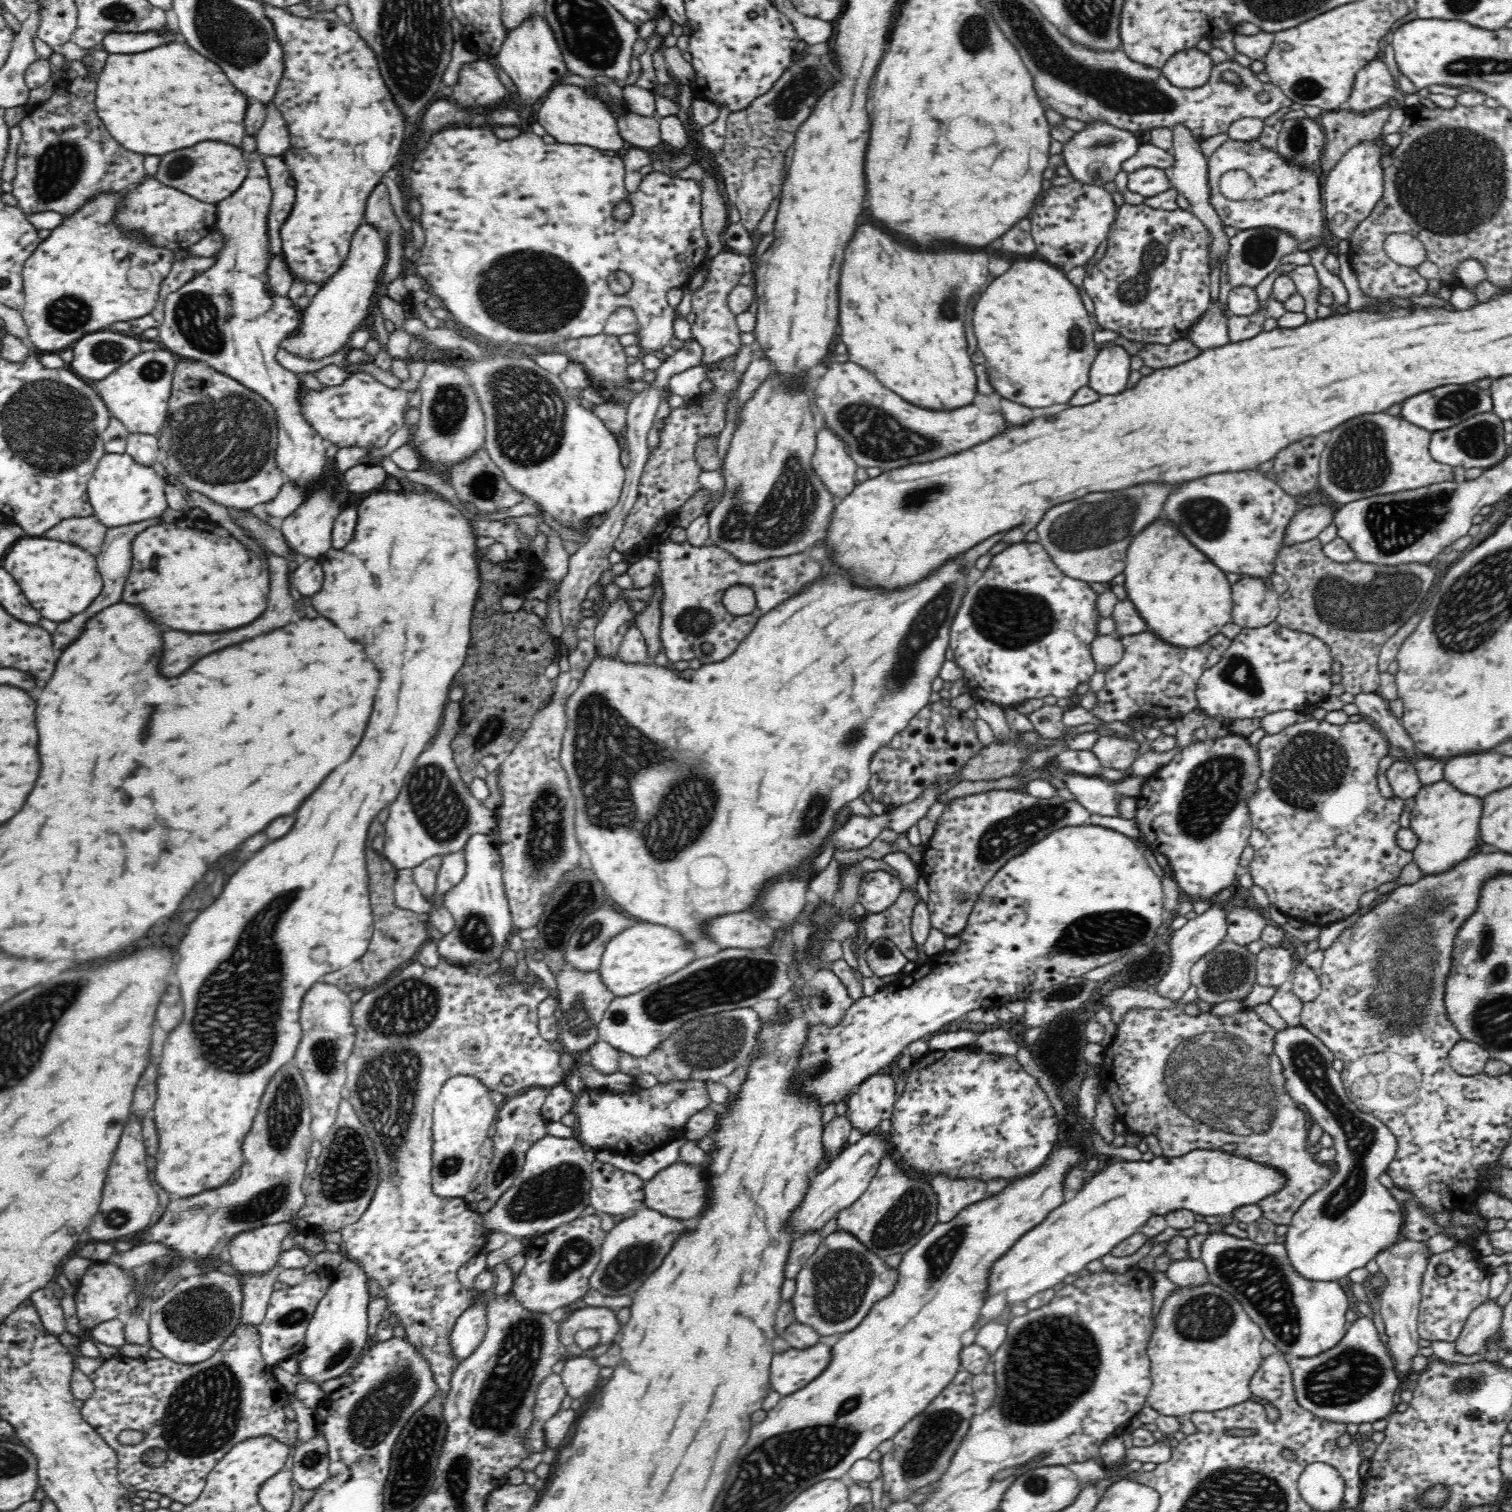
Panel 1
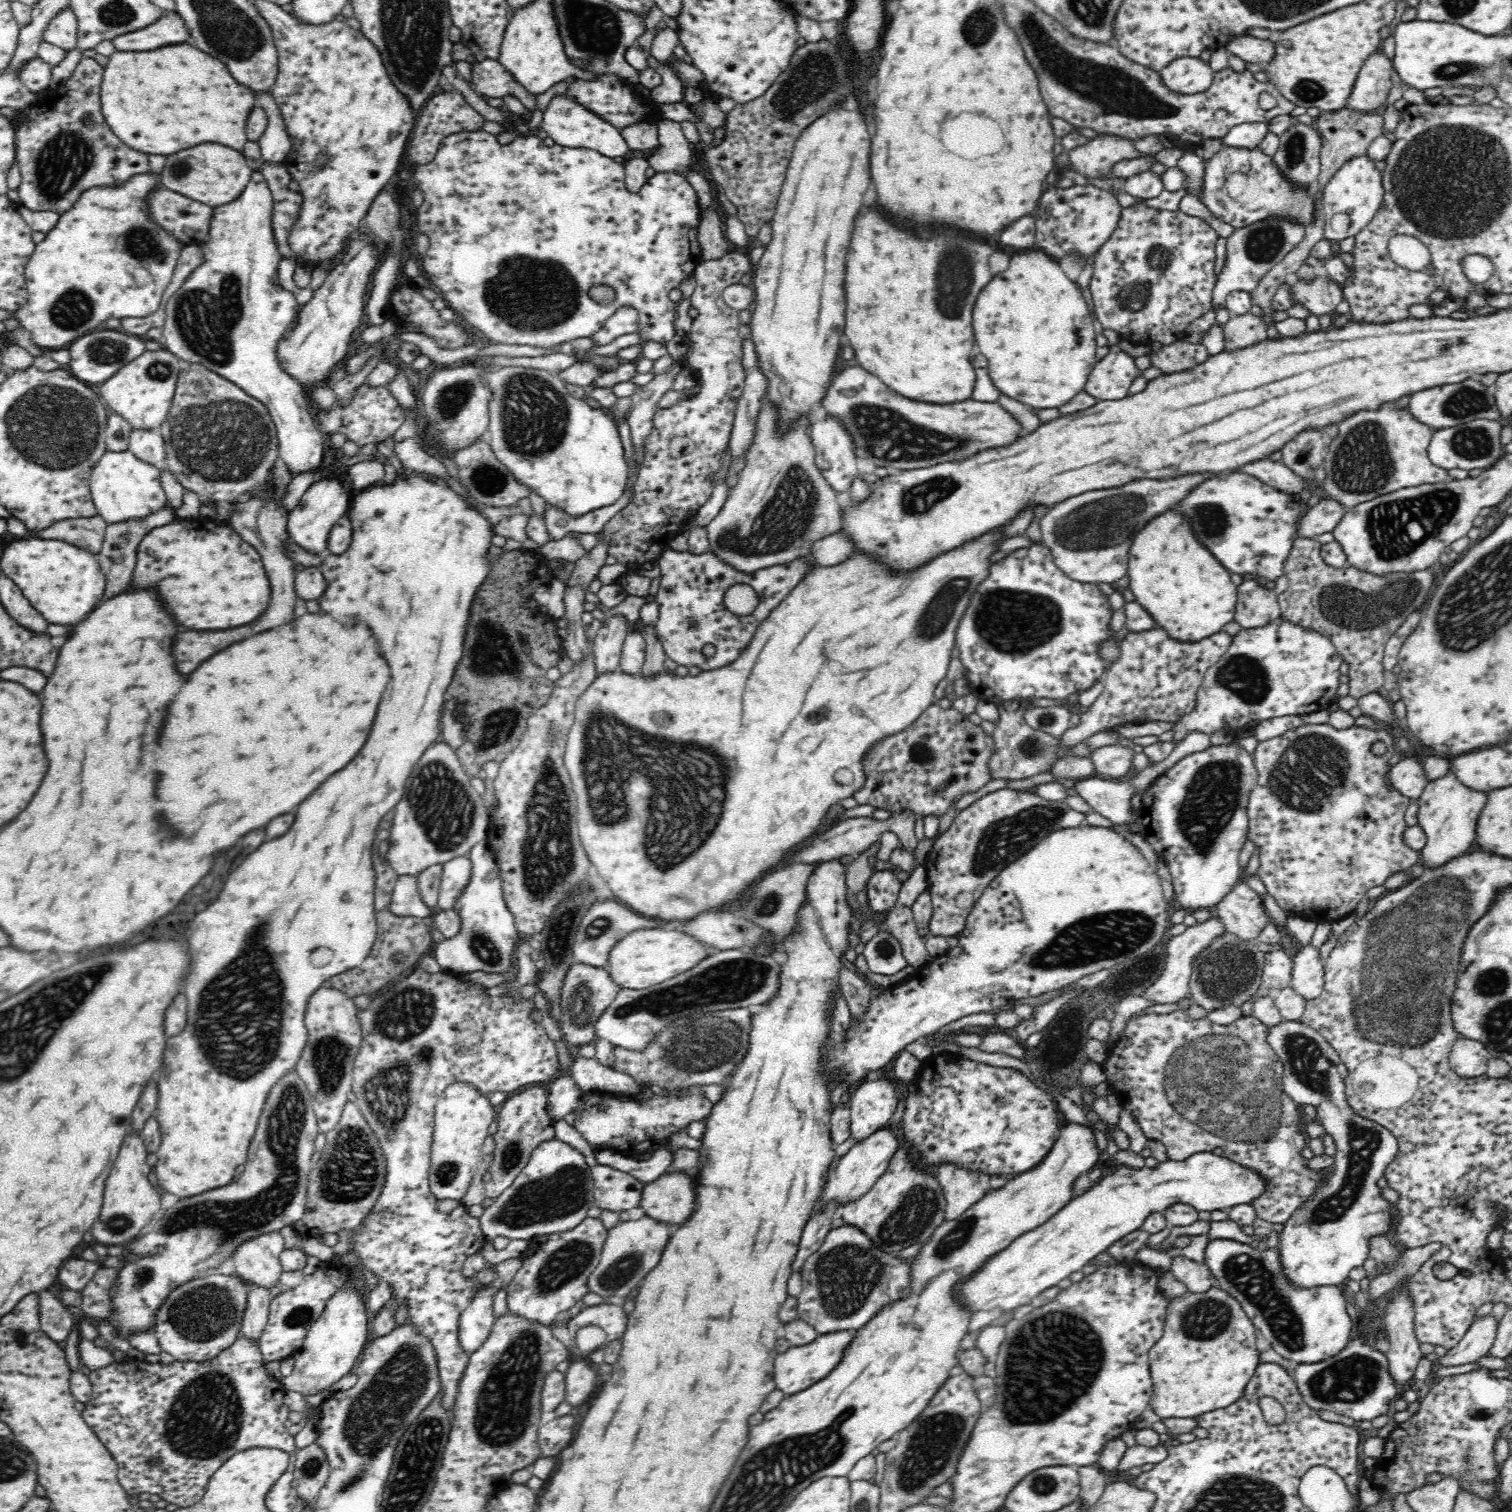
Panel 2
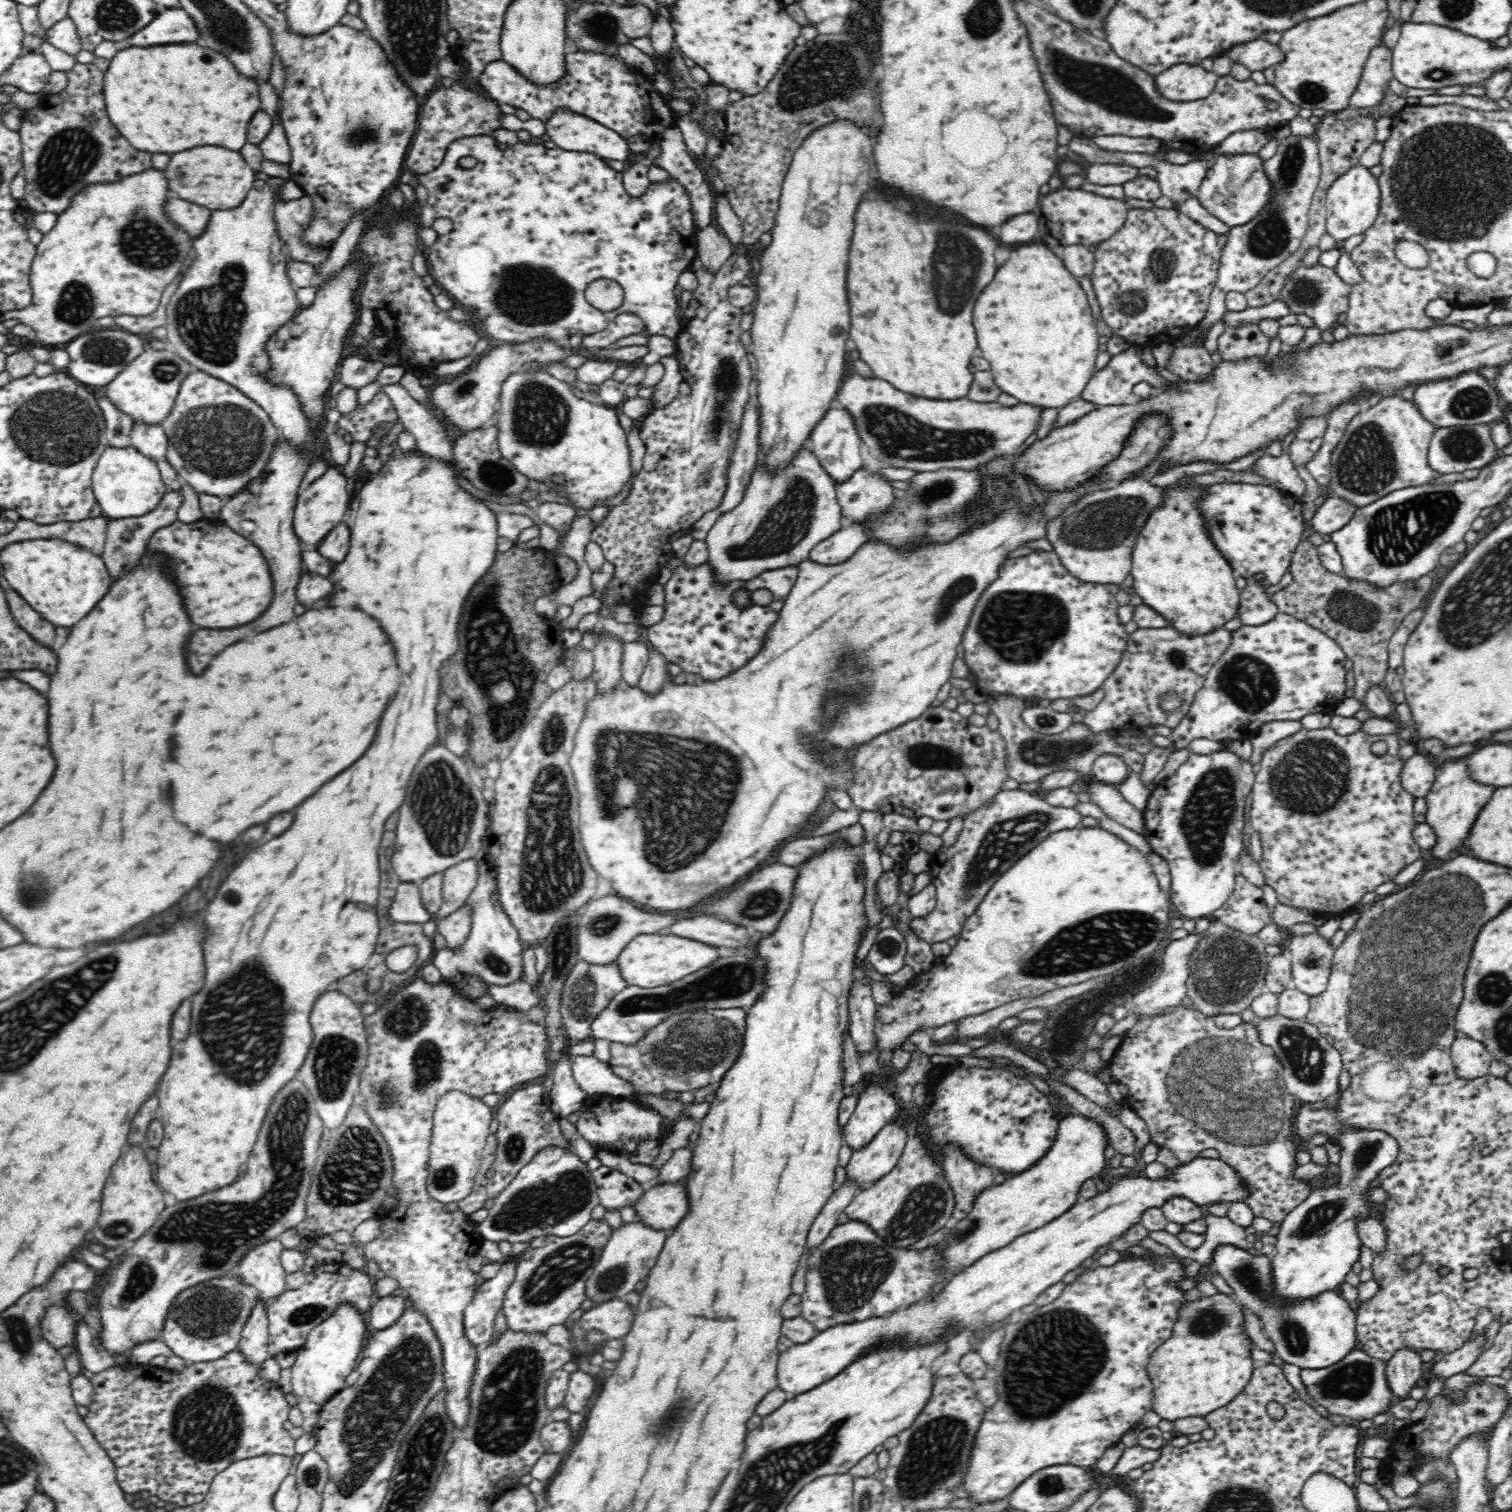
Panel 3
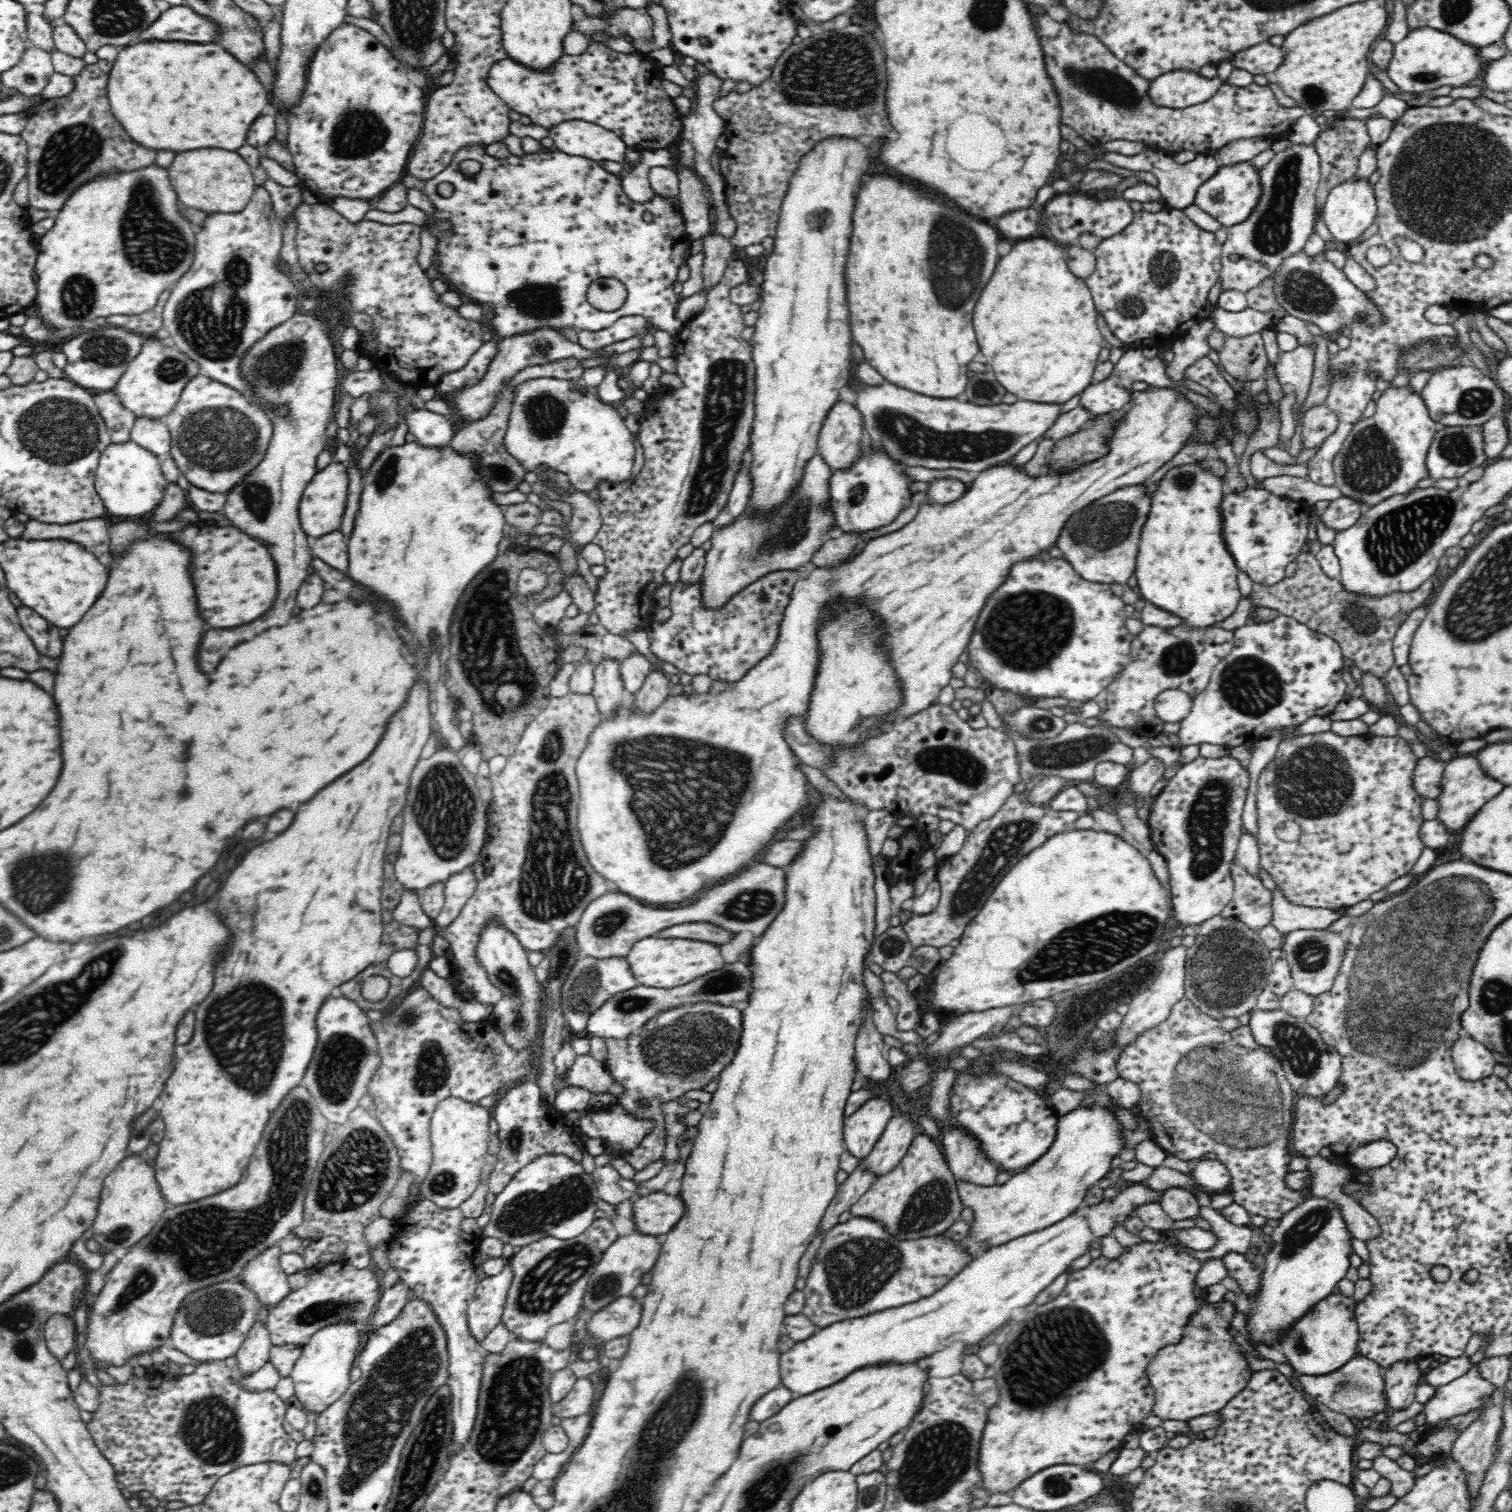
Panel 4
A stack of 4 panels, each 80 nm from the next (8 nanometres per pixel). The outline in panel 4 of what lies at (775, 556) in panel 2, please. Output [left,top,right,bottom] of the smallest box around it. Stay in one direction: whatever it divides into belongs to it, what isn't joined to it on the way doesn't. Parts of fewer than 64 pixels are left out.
[700,454,834,612]

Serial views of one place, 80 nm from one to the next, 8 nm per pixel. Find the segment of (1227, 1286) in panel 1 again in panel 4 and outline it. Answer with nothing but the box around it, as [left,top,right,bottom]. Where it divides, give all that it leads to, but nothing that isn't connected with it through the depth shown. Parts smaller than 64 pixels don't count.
[1223,1252,1359,1376]

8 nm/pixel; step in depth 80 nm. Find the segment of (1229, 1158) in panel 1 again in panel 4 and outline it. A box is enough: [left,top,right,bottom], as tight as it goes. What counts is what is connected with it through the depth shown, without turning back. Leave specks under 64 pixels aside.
[780,1158,1230,1395]

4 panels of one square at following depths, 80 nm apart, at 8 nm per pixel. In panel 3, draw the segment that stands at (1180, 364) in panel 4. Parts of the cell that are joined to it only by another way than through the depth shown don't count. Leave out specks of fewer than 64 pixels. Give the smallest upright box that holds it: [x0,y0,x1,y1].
[1173,135,1321,349]

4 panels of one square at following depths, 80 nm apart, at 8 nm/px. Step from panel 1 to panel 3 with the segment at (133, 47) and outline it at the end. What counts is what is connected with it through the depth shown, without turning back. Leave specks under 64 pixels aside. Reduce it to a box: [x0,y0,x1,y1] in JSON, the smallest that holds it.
[123,8,198,46]

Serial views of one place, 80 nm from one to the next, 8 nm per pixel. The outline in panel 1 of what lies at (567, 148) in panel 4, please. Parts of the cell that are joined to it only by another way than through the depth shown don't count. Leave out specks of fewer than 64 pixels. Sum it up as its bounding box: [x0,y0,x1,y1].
[537,80,628,154]

